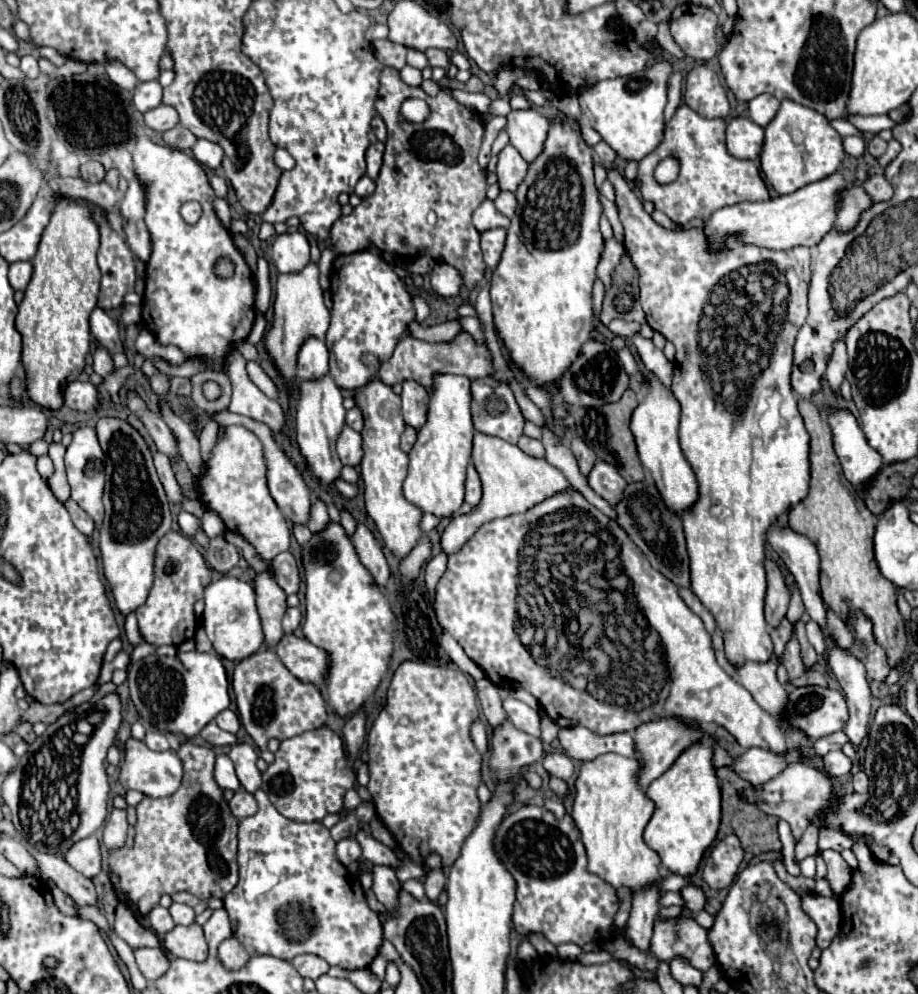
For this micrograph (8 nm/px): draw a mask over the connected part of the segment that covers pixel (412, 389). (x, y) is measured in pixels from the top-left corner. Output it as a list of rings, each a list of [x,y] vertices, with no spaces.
[[[415,380],[403,382],[403,420],[407,426],[413,426],[419,430],[427,422],[427,404],[429,404],[429,394],[427,390],[417,384]]]

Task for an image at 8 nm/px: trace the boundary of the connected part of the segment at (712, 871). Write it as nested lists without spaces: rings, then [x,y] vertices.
[[[735,834],[725,836],[711,850],[711,856],[705,862],[703,880],[711,888],[727,888],[733,882],[741,860],[743,860],[743,848],[739,844],[739,838]]]

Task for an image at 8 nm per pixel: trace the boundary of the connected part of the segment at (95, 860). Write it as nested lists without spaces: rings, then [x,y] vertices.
[[[89,836],[85,840],[79,840],[69,848],[65,854],[65,860],[71,868],[81,872],[87,878],[95,878],[101,872],[101,850],[99,840],[95,836]]]

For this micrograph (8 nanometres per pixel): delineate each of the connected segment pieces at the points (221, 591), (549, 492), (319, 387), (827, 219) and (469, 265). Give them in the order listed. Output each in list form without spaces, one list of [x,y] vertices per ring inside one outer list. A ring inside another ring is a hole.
[[[223,576],[211,582],[205,588],[205,612],[203,612],[203,628],[213,642],[213,648],[219,656],[227,660],[243,660],[255,654],[263,646],[263,630],[261,620],[255,606],[255,590],[247,582]]]
[[[475,432],[475,436],[473,436],[471,460],[473,460],[475,470],[479,472],[479,478],[483,484],[483,498],[469,514],[453,516],[451,524],[441,534],[441,552],[445,552],[447,556],[459,552],[459,548],[463,548],[463,544],[475,534],[475,530],[481,524],[495,520],[495,518],[527,512],[531,506],[543,502],[545,498],[561,492],[569,486],[567,478],[555,466],[551,466],[547,460],[527,456],[515,444],[509,444],[501,438],[487,436],[481,432]]]
[[[325,376],[323,380],[311,380],[299,384],[301,398],[299,398],[299,410],[297,410],[297,444],[299,450],[313,474],[321,484],[333,484],[341,478],[341,460],[335,452],[335,442],[339,438],[339,432],[345,424],[345,408],[343,408],[343,396],[337,384],[331,376]]]
[[[835,172],[825,180],[813,182],[787,196],[777,196],[765,202],[739,202],[721,208],[713,212],[709,220],[703,220],[703,234],[709,242],[711,252],[721,250],[721,246],[729,236],[737,236],[743,244],[755,244],[769,250],[817,246],[833,226],[835,212],[837,212],[837,192],[845,186],[849,186],[845,176]]]
[[[383,68],[381,72],[381,78],[379,78],[379,94],[377,94],[377,100],[375,100],[375,108],[377,112],[381,114],[381,118],[385,120],[385,126],[387,126],[387,142],[385,142],[385,156],[383,156],[383,166],[381,166],[381,172],[377,176],[377,190],[369,196],[369,198],[363,198],[361,204],[349,214],[349,216],[341,216],[339,220],[335,220],[335,224],[331,226],[331,242],[333,242],[333,248],[337,254],[353,254],[353,252],[359,252],[359,250],[365,250],[365,240],[371,240],[377,248],[385,250],[385,252],[393,252],[393,254],[399,254],[399,256],[407,256],[407,258],[417,258],[417,256],[429,256],[437,262],[445,262],[445,264],[451,264],[453,268],[457,268],[461,280],[463,280],[463,286],[467,290],[473,290],[481,280],[483,280],[483,272],[485,272],[485,262],[483,262],[483,256],[481,256],[481,248],[479,248],[479,232],[475,228],[471,228],[471,216],[473,216],[473,210],[487,198],[485,192],[487,192],[487,186],[483,186],[483,170],[479,168],[477,164],[477,154],[479,154],[479,148],[481,148],[481,140],[483,140],[483,118],[469,110],[467,106],[459,104],[451,92],[447,90],[439,90],[437,96],[429,96],[423,92],[423,88],[413,88],[413,86],[407,86],[401,76],[399,76],[399,70],[395,68]],[[407,98],[421,98],[427,102],[429,106],[429,116],[425,122],[421,124],[411,124],[407,122],[403,116],[401,116],[401,104],[407,100]],[[429,210],[435,214],[435,218],[429,218]]]

